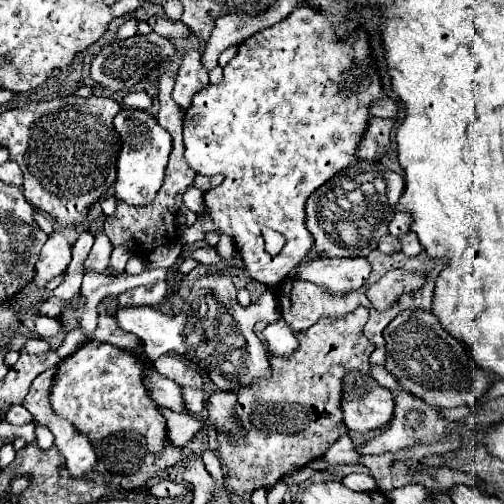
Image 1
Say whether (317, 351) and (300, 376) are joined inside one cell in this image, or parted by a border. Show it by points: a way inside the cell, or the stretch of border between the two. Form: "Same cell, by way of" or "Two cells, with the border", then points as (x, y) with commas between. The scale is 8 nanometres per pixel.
Same cell, by way of (307, 362)

